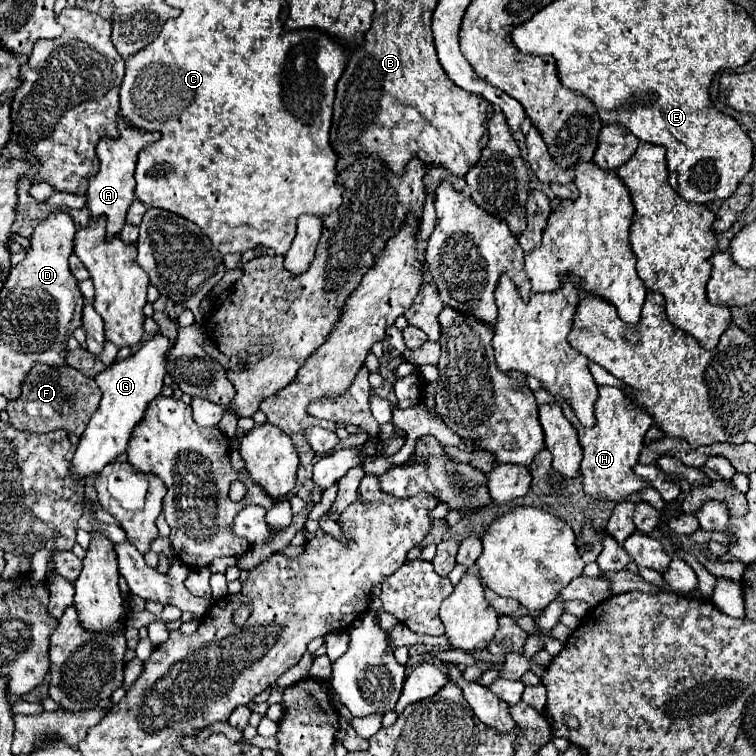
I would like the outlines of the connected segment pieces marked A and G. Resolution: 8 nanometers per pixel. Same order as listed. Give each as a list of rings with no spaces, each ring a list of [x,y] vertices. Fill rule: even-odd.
[[[122,118],[118,120],[118,130],[120,130],[120,136],[116,140],[100,140],[100,144],[96,146],[96,154],[100,160],[100,172],[88,182],[88,192],[86,192],[90,218],[98,220],[100,216],[106,216],[106,238],[118,236],[120,230],[124,228],[128,206],[134,200],[132,176],[134,176],[138,152],[146,144],[156,142],[160,138],[160,132],[140,132],[136,128],[130,128],[126,122],[122,122]]]
[[[158,332],[148,342],[144,342],[136,354],[132,354],[126,360],[116,360],[110,368],[106,368],[102,374],[96,376],[96,384],[102,390],[102,400],[98,410],[92,414],[84,434],[80,436],[76,454],[72,458],[70,476],[74,480],[86,482],[88,478],[100,474],[100,470],[106,464],[114,462],[120,454],[126,452],[134,426],[140,424],[140,418],[144,418],[148,404],[162,390],[162,380],[166,374],[164,356],[170,350],[170,346],[172,342]]]

